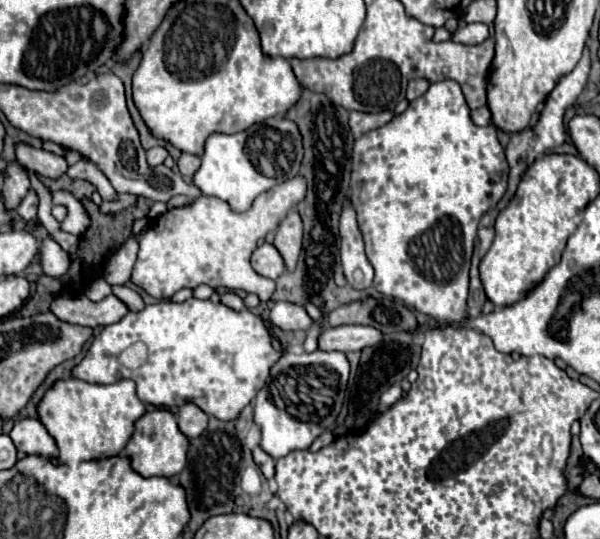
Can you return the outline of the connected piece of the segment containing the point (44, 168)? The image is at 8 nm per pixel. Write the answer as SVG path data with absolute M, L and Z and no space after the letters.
M25 143L17 145L17 161L23 167L27 167L47 179L59 179L61 175L65 175L67 167L69 167L63 155L55 155L55 153L43 151L43 149L33 149Z

